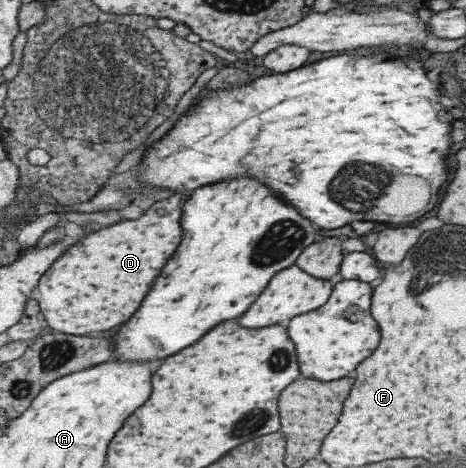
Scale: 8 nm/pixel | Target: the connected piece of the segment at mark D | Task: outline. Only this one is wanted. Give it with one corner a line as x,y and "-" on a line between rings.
181,194
157,202
143,218
127,220
81,240
43,276
39,302
53,328
85,336
129,322
151,292
155,280
183,242

